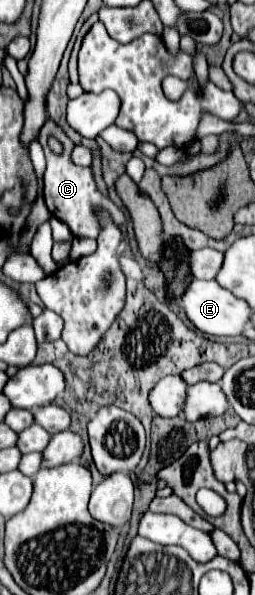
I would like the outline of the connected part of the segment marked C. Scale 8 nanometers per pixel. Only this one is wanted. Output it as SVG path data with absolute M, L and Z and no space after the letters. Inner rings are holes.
M46 121L46 125L42 127L40 131L40 145L46 153L46 161L48 161L48 167L46 167L46 173L44 173L44 199L46 199L46 207L50 209L50 213L54 217L58 217L60 221L64 221L70 231L76 235L76 237L90 237L90 239L96 239L98 233L100 233L100 221L96 217L96 209L102 209L106 211L108 215L112 215L114 223L118 223L118 215L124 215L106 195L100 195L100 191L96 189L96 183L92 179L92 171L90 167L78 167L70 161L70 153L72 153L72 141L64 135L64 131L60 127L56 127L54 121ZM48 137L54 137L62 143L62 153L56 155L50 147L48 147Z

